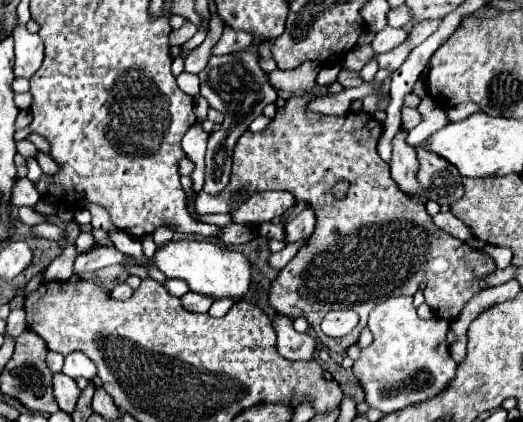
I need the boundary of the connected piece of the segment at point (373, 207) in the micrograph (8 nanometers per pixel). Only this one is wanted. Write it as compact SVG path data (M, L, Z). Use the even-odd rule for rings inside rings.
M305 94L305 96L301 96L301 98L289 98L287 100L287 104L285 104L285 108L279 108L277 110L277 114L275 114L275 118L273 118L273 122L271 122L271 126L267 128L267 130L263 130L263 132L245 132L241 138L239 138L239 142L237 142L237 146L235 146L235 154L233 154L233 170L231 170L231 182L229 182L227 188L225 188L222 192L219 193L219 196L209 196L209 194L203 194L203 190L197 194L197 200L195 200L195 208L197 208L197 212L199 214L215 214L215 213L228 213L234 206L238 206L242 202L244 202L250 195L255 194L255 192L263 192L263 190L289 190L289 192L293 192L295 194L295 198L297 200L307 200L313 208L315 208L315 214L317 214L317 226L315 226L315 232L313 232L313 236L309 238L309 242L295 254L295 258L279 272L279 276L273 280L273 284L271 284L271 290L269 290L269 304L277 310L279 314L285 314L290 318L296 319L298 316L305 316L307 318L307 322L315 328L315 332L317 332L317 336L319 336L319 340L325 344L325 346L329 346L329 348L333 348L333 350L345 350L349 344L353 344L353 342L357 342L357 338L359 338L359 326L361 326L361 330L367 326L367 314L379 304L379 302L383 302L383 300L387 300L387 298L391 298L391 296L413 296L415 292L423 292L423 296L425 296L425 302L429 304L429 308L435 312L435 316L439 316L439 318L445 318L445 320L455 320L457 316L459 316L459 310L463 308L463 302L467 302L467 298L471 298L471 294L475 294L475 290L483 290L485 288L485 284L477 284L477 280L475 278L479 278L479 276L485 276L485 274L491 274L493 270L495 270L495 262L493 262L493 258L491 256L487 256L487 254L483 254L483 252L479 252L479 250L475 250L475 248L471 248L471 246L467 246L463 240L459 240L459 238L453 238L451 234L447 234L447 232L443 232L441 228L437 228L435 224L433 224L433 220L431 220L431 216L427 214L427 210L425 210L425 206L423 204L415 204L413 200L409 200L401 190L399 190L399 186L395 186L395 182L393 182L393 178L391 178L391 174L389 174L389 166L379 158L379 154L377 154L377 140L379 140L379 136L381 136L381 132L383 132L383 126L381 126L381 122L377 122L375 118L373 118L373 114L367 114L367 112L349 112L349 114L345 114L345 116L323 116L323 114L313 114L313 112L307 112L305 110L305 104L309 102L309 100L313 100L313 96L309 96L309 94ZM341 180L347 180L349 182L349 192L343 196L343 198L335 198L333 196L333 186L337 184L337 182L341 182ZM238 189L243 190L243 194L240 197L236 198L235 192ZM349 308L353 308L357 314L361 314L361 320L359 320L359 326L357 326L357 330L353 330L349 336L345 336L345 340L343 338L329 338L329 336L325 336L323 334L323 330L321 330L321 320L323 320L323 316L327 314L327 312L331 312L331 310L349 310Z

